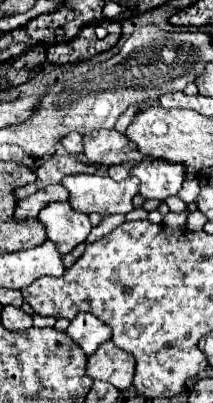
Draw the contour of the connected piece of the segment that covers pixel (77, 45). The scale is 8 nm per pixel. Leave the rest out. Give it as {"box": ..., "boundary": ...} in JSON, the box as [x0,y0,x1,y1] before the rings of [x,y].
{"box":[48,20,122,64],"boundary":[[[106,20],[102,26],[106,26],[106,30],[108,30],[108,36],[104,40],[94,38],[92,26],[86,26],[86,30],[82,30],[76,38],[50,46],[48,48],[48,60],[52,64],[70,64],[70,62],[90,60],[96,54],[110,50],[118,42],[118,38],[122,34],[122,26],[114,20]]]}

